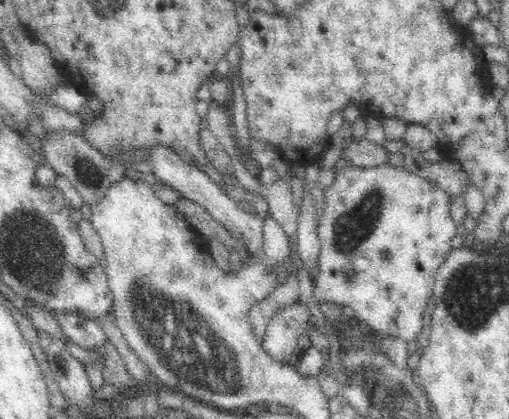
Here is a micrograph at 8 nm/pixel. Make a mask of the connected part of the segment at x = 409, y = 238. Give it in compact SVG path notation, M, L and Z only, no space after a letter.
M387 162L377 167L365 169L364 167L354 168L347 166L341 171L337 171L332 186L329 186L327 190L326 205L317 228L320 252L319 269L317 270L317 275L313 278L314 296L316 296L320 304L324 304L324 302L332 302L337 306L344 306L345 304L350 308L351 314L356 316L359 328L365 329L375 336L400 338L400 340L404 340L408 344L412 340L416 342L417 336L420 336L422 328L424 328L424 312L428 310L428 304L432 300L435 276L440 266L444 264L444 261L452 252L451 240L457 235L457 224L451 217L449 195L444 193L444 190L441 190L435 182L420 178L403 167L389 166Z

